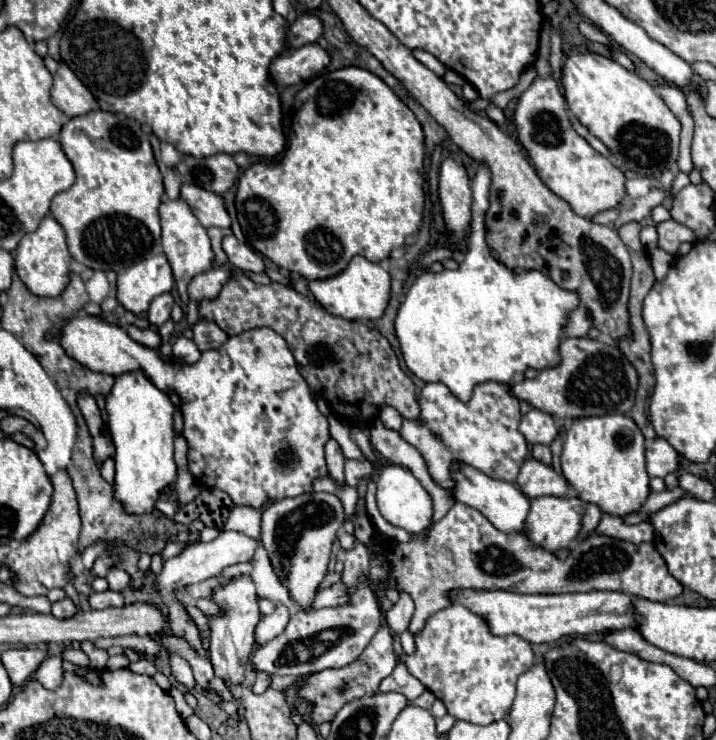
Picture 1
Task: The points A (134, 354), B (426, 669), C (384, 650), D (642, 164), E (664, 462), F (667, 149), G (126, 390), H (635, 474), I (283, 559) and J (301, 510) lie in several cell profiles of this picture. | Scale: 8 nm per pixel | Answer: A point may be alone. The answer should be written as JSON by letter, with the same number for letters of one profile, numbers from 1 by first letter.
{"A":1,"B":2,"C":3,"D":4,"E":5,"F":4,"G":6,"H":7,"I":8,"J":8}

